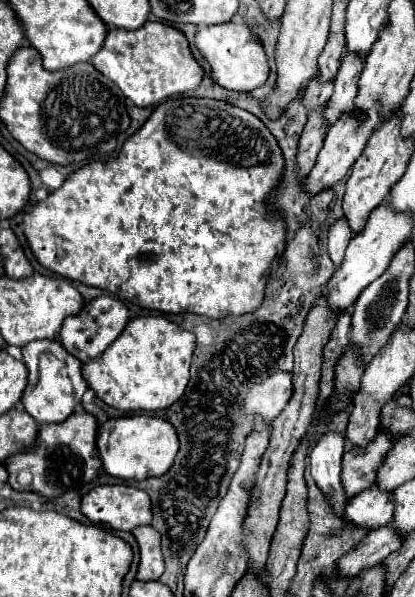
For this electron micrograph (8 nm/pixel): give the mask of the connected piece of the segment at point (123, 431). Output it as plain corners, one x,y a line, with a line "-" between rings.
119,416
109,418
105,424
97,428
97,452
103,464
103,470
109,476
123,480
145,480
153,476
165,474
179,450
179,438
175,428
163,420
153,416

